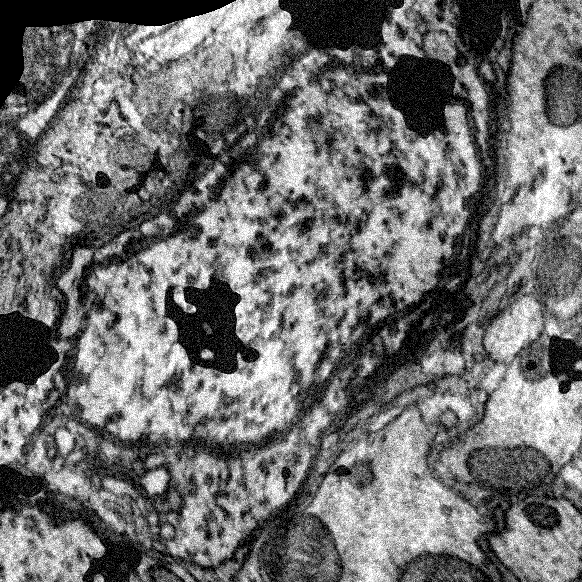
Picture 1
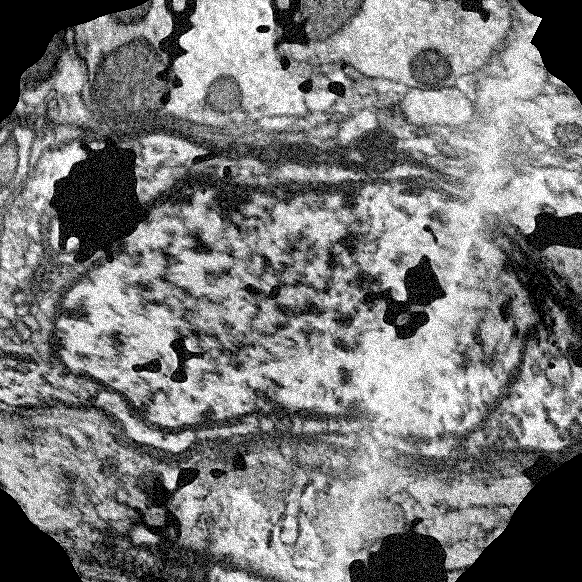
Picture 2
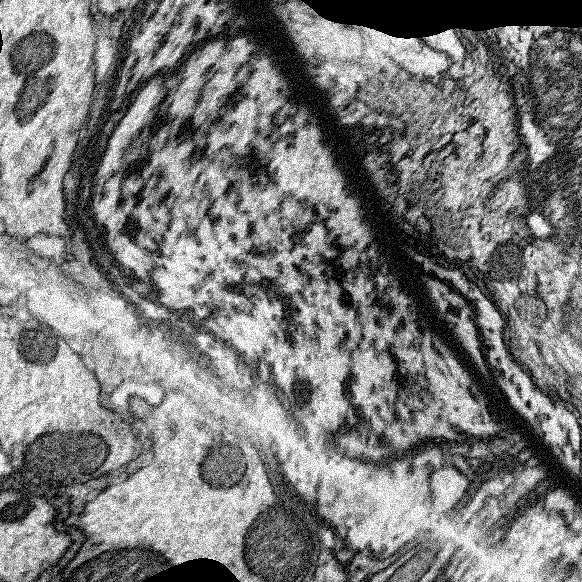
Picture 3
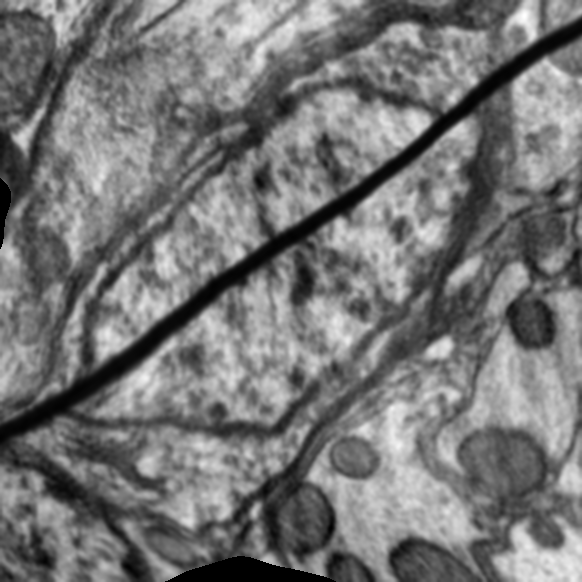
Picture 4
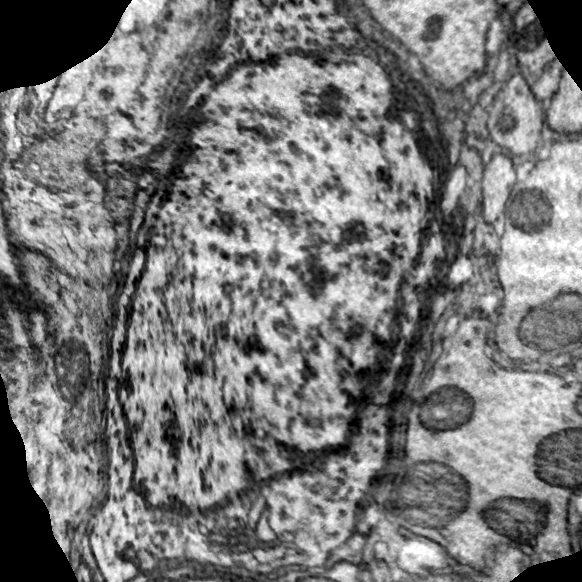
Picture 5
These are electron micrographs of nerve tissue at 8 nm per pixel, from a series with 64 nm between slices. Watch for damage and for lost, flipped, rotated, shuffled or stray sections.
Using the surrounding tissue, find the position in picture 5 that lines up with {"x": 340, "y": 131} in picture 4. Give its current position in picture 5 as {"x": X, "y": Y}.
{"x": 248, "y": 108}

